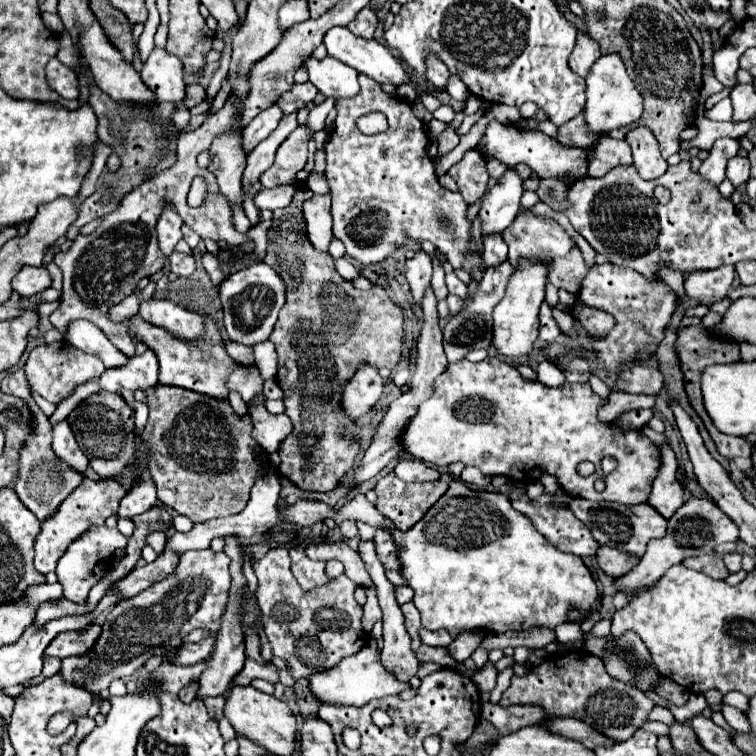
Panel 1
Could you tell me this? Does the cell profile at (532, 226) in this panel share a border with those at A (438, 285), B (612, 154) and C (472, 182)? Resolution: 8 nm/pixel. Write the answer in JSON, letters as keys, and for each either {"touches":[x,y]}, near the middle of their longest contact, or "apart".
{"A":"apart","B":"apart","C":"apart"}

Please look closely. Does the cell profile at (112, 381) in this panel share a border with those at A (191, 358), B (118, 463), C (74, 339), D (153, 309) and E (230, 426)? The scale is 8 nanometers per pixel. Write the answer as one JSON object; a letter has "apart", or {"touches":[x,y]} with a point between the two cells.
{"A":{"touches":[157,360]},"B":{"touches":[111,391]},"C":{"touches":[120,366]},"D":"apart","E":{"touches":[151,387]}}

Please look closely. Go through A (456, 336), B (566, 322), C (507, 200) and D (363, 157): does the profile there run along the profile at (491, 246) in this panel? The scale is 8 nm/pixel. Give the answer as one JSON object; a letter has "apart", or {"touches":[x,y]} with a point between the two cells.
{"A":{"touches":[495,266]},"B":"apart","C":{"touches":[492,234]},"D":{"touches":[482,261]}}

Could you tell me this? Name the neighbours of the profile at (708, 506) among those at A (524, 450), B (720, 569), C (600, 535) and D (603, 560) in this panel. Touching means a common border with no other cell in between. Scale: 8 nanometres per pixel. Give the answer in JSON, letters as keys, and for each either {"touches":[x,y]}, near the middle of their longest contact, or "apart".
{"A":"apart","B":{"touches":[697,555]},"C":{"touches":[655,538]},"D":{"touches":[629,570]}}

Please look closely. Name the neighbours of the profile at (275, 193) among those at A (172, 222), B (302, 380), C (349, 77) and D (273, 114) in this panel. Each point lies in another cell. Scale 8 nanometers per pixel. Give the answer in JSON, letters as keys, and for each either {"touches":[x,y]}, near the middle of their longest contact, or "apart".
{"A":"apart","B":{"touches":[282,208]},"C":"apart","D":"apart"}

